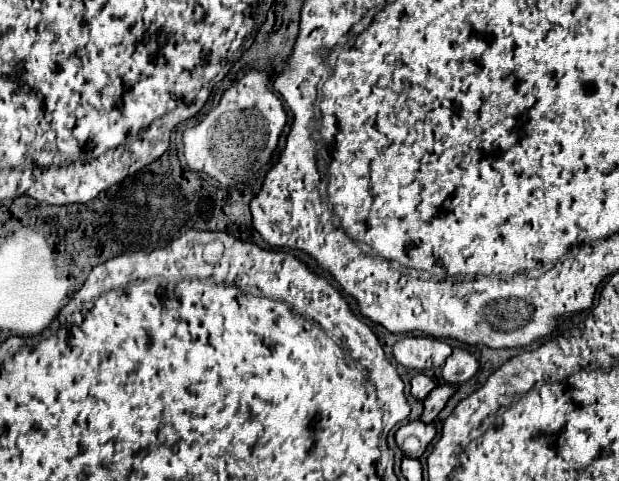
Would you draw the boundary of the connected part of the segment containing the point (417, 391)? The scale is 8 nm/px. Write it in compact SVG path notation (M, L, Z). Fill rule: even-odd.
M415 374L411 378L411 394L417 400L423 400L433 388L435 388L435 382L429 376L425 376L425 374Z

